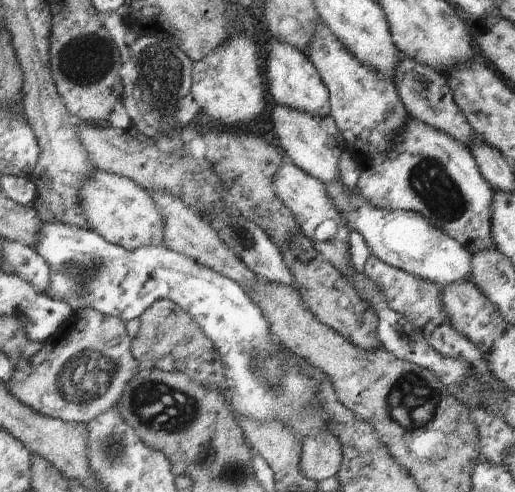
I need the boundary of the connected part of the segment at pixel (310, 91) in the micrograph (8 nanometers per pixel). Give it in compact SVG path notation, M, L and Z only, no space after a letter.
M276 37L268 40L268 56L262 60L266 88L269 98L281 106L304 110L311 115L328 115L330 112L329 92L320 73L310 59L289 44L280 42Z

